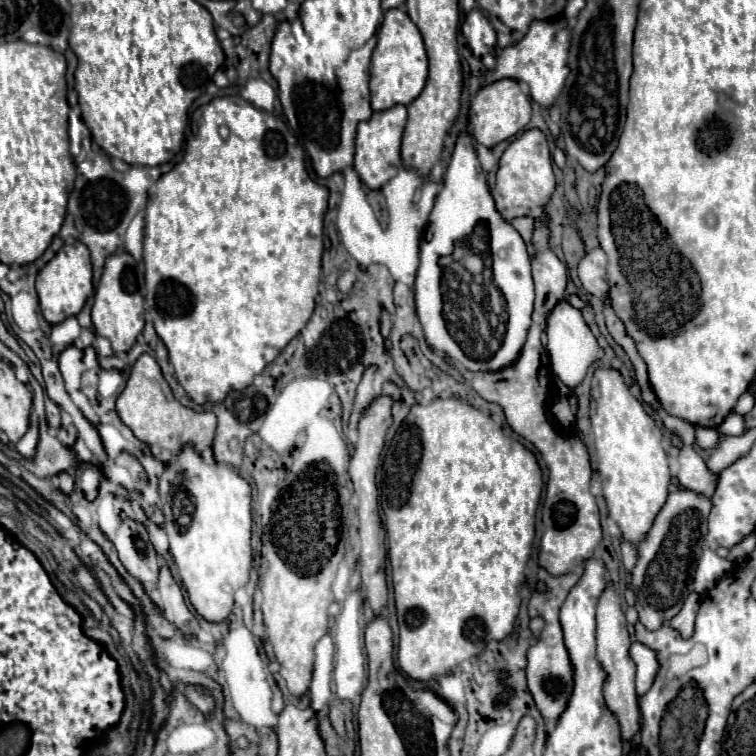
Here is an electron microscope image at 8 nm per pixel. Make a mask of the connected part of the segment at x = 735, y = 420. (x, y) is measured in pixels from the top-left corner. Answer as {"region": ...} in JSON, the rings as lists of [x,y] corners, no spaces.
{"region":[[[730,413],[716,431],[718,431],[718,435],[728,435],[728,437],[730,435],[742,435],[744,433],[744,417]]]}

